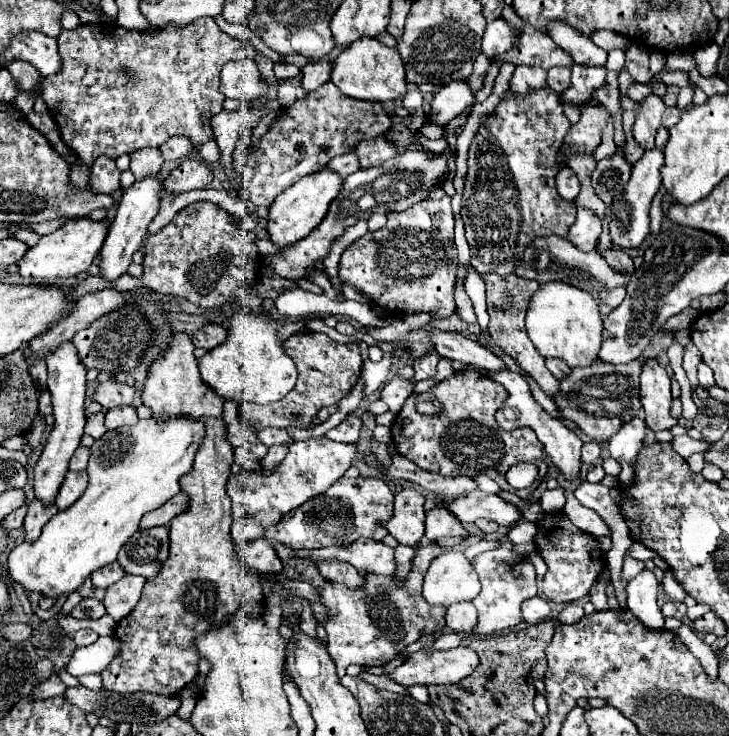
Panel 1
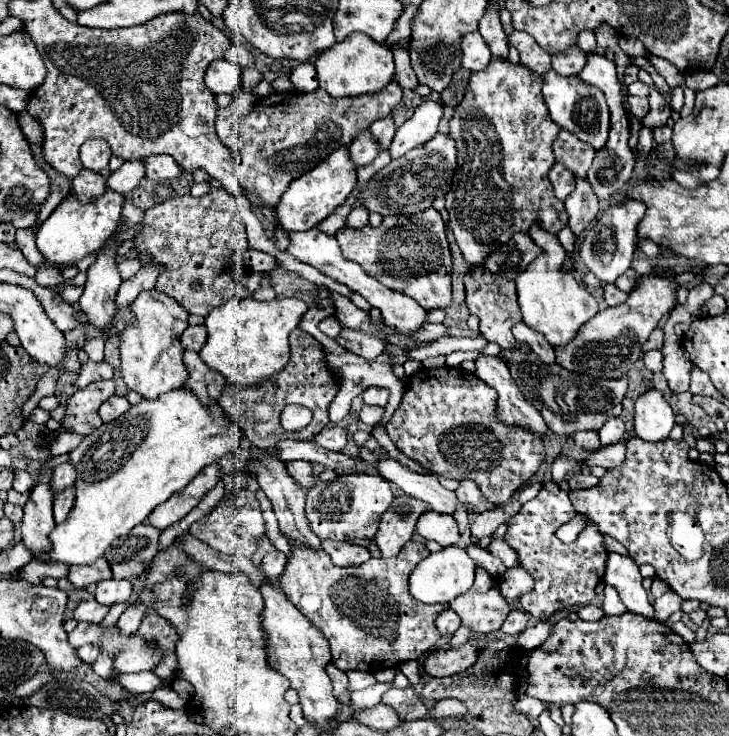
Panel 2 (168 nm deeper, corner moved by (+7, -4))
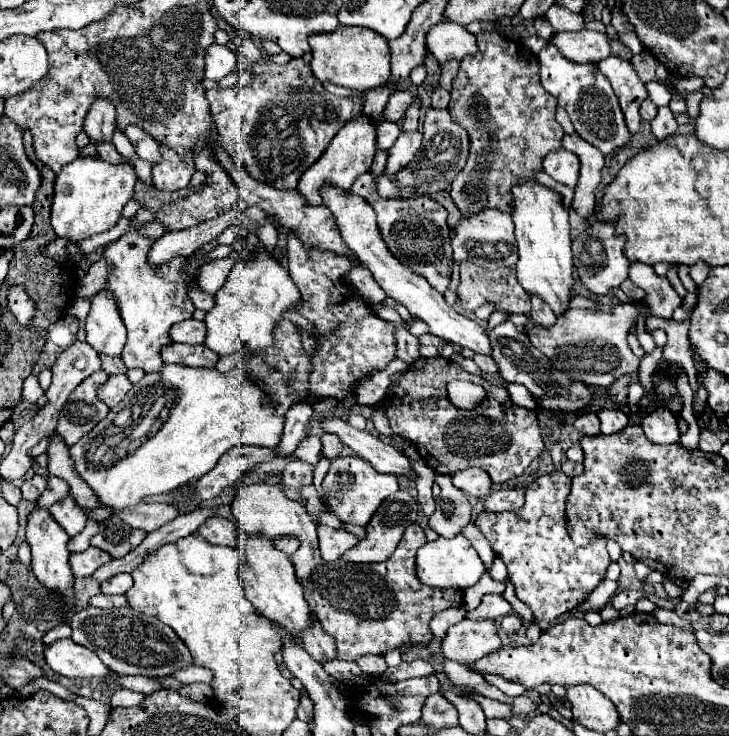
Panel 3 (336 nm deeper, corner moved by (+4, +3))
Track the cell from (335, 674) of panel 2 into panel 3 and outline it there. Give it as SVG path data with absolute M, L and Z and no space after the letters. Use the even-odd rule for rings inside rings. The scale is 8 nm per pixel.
M313 616L313 624L311 624L311 630L307 630L307 634L303 634L303 648L307 650L307 654L311 654L311 658L315 658L317 662L323 662L323 660L331 660L335 658L335 640L325 634L325 630L319 626L319 622L315 622L315 616Z

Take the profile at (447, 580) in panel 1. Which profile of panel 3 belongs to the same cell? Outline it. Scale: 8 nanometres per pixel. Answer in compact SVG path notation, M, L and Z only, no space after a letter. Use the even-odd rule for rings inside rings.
M457 534L455 538L439 536L433 542L425 542L425 546L417 552L417 576L427 586L465 590L469 586L475 586L483 574L485 574L485 566L477 556L475 548L471 546L471 542L463 534Z

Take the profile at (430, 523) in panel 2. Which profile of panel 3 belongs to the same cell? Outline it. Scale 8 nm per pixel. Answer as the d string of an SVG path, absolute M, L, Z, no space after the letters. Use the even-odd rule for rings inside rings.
M437 474L435 482L441 486L441 494L435 498L435 512L429 518L429 528L433 528L443 538L457 536L471 520L471 504L467 496L451 484L451 478Z

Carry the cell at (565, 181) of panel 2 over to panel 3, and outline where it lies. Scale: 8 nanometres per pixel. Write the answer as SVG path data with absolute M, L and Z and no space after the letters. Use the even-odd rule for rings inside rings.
M565 148L553 150L543 160L543 170L553 180L557 180L559 184L565 184L569 188L575 188L577 178L579 178L579 158L575 158L575 154L567 152Z

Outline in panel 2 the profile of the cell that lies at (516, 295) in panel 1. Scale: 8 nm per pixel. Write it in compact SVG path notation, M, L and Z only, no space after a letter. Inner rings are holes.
M470 269L464 277L464 285L466 285L466 305L470 309L470 313L478 315L480 319L480 333L496 343L500 349L508 349L508 351L516 351L520 349L522 353L532 353L528 343L516 341L512 335L512 327L516 323L520 323L520 307L518 307L518 293L516 293L516 283L512 279L494 275L490 271L482 271L482 269Z

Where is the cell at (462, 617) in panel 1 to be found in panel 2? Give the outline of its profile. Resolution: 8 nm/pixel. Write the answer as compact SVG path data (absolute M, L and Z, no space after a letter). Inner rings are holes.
M448 607L440 613L440 617L436 619L436 627L444 637L452 637L454 631L460 627L460 617Z

